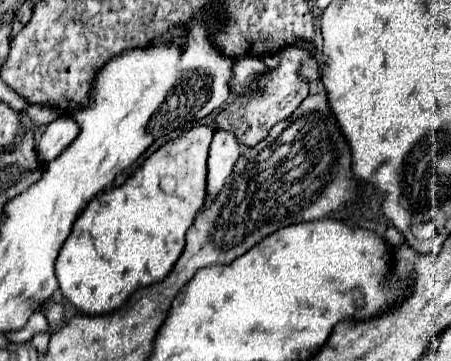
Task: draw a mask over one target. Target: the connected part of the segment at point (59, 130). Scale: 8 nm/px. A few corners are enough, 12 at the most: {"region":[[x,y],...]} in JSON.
{"region":[[62,116],[42,134],[38,158],[58,158],[76,136],[78,126]]}

